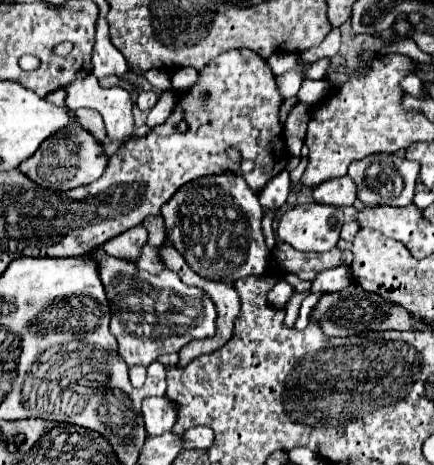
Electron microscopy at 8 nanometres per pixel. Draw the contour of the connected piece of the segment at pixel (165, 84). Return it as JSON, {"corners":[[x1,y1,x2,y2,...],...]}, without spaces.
{"corners":[[148,70,148,72,144,72,144,78,146,78,154,88,158,88,158,90,162,90,162,92,166,92,168,88,172,88,170,76,168,76,168,72,164,72,164,70]]}

